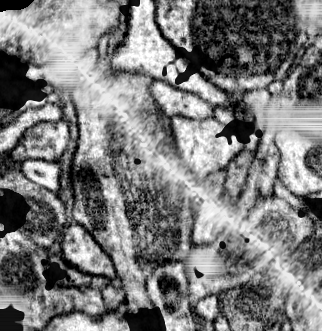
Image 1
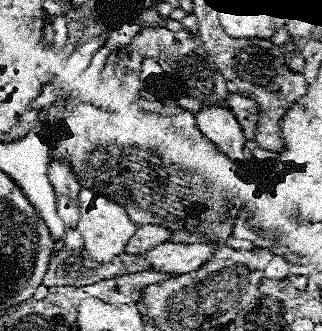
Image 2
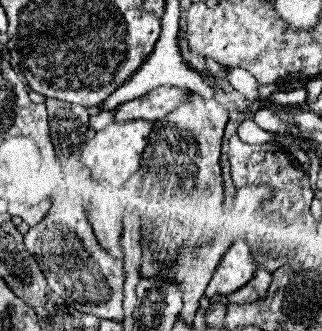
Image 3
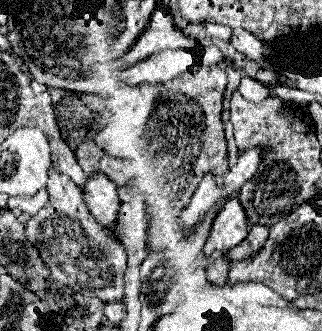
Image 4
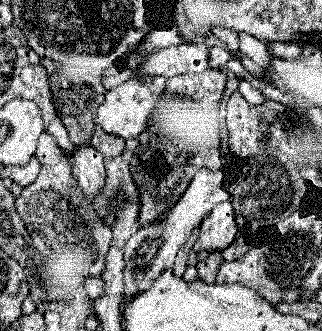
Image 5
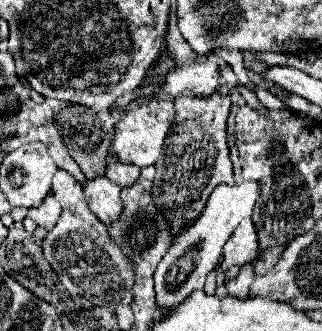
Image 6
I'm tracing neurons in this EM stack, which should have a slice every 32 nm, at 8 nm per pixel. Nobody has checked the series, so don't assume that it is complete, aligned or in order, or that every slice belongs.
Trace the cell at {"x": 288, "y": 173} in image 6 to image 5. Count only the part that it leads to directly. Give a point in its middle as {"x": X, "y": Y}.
{"x": 284, "y": 178}

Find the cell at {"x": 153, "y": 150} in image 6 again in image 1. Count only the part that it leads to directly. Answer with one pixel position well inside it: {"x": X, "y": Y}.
{"x": 208, "y": 147}

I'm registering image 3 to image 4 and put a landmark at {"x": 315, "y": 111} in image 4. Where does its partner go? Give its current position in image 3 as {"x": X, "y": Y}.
{"x": 310, "y": 158}

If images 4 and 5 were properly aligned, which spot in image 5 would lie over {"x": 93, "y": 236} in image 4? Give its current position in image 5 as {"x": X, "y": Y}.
{"x": 81, "y": 212}

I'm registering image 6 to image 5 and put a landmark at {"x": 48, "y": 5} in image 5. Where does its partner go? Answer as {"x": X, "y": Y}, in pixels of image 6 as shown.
{"x": 47, "y": 46}

